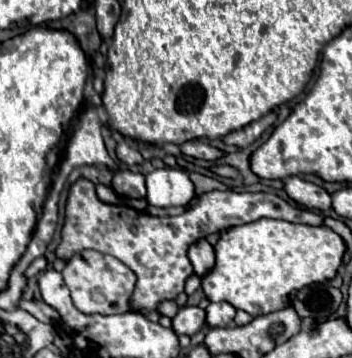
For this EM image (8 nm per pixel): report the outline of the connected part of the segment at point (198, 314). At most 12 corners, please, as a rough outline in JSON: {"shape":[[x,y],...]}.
{"shape":[[183,307],[171,329],[177,335],[197,333],[205,325],[205,311]]}

